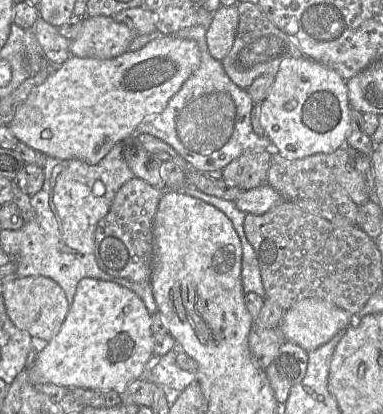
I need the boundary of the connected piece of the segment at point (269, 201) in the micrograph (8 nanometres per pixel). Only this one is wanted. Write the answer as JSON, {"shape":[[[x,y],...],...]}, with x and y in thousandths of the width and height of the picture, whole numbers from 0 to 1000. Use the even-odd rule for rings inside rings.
{"shape":[[[697,440],[655,459],[634,459],[611,486],[624,507],[666,519],[700,512],[734,488],[744,486]]]}

